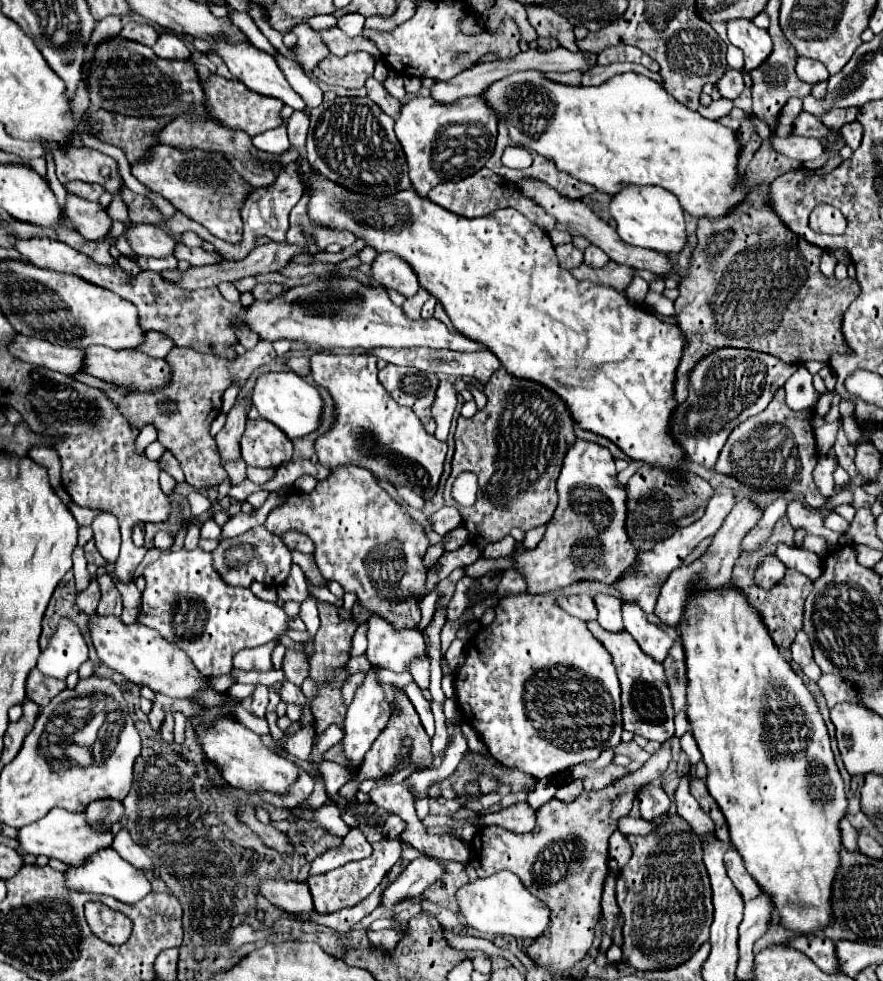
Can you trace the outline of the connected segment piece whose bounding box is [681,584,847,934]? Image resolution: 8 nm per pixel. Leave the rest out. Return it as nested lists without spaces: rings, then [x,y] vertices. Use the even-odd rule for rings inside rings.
[[[727,584],[727,592],[719,592],[717,588],[713,590],[699,590],[695,588],[695,592],[691,592],[685,610],[683,610],[683,618],[681,618],[681,644],[685,650],[685,664],[687,664],[687,718],[691,724],[691,732],[697,740],[697,746],[703,754],[703,762],[707,764],[707,790],[709,794],[717,800],[729,832],[731,832],[731,842],[735,844],[737,852],[741,854],[747,872],[759,882],[759,886],[763,888],[763,892],[767,892],[773,902],[775,908],[781,912],[781,922],[783,926],[807,934],[813,930],[821,930],[821,924],[827,924],[827,920],[831,918],[831,878],[835,878],[835,872],[839,870],[839,848],[841,848],[841,836],[839,836],[839,820],[845,816],[847,810],[847,798],[845,798],[845,786],[841,780],[841,774],[837,770],[837,764],[833,760],[831,754],[831,746],[829,746],[829,734],[827,734],[827,726],[821,718],[821,712],[817,708],[815,698],[811,696],[811,692],[807,690],[807,686],[803,684],[803,680],[795,674],[795,670],[789,666],[789,662],[779,654],[759,610],[749,604],[747,596],[735,588],[733,584]],[[781,740],[795,740],[797,744],[797,756],[791,756],[789,752],[779,752],[783,748],[779,748]]]

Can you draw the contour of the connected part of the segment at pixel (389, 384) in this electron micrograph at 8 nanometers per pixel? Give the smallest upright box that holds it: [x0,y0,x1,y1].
[379,364,439,434]

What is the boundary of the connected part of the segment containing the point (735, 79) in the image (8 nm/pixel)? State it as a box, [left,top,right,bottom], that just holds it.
[717,70,745,100]

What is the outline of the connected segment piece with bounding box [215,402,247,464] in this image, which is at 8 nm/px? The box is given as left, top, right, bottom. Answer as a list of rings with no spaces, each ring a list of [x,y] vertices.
[[[237,402],[237,404],[229,410],[225,426],[223,426],[221,432],[215,436],[223,464],[225,464],[225,462],[231,462],[231,460],[239,460],[239,436],[243,434],[245,420],[247,420],[245,402]]]

